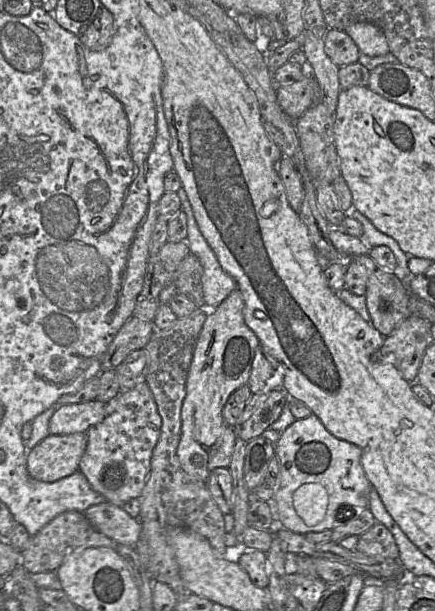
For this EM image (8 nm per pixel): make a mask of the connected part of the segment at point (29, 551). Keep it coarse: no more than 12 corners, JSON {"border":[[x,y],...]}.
{"border":[[84,513],[54,517],[21,551],[30,573],[55,571],[73,551],[117,543]]}

